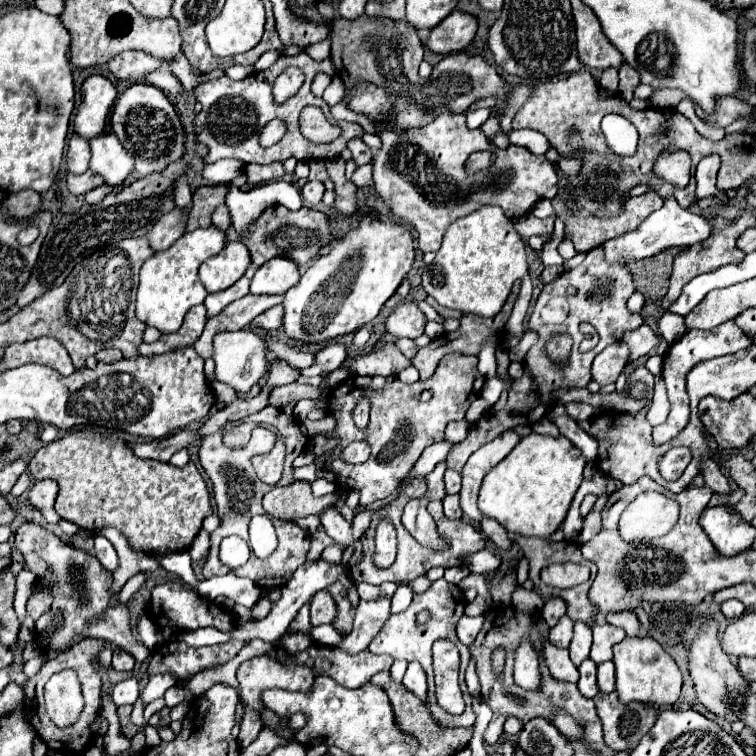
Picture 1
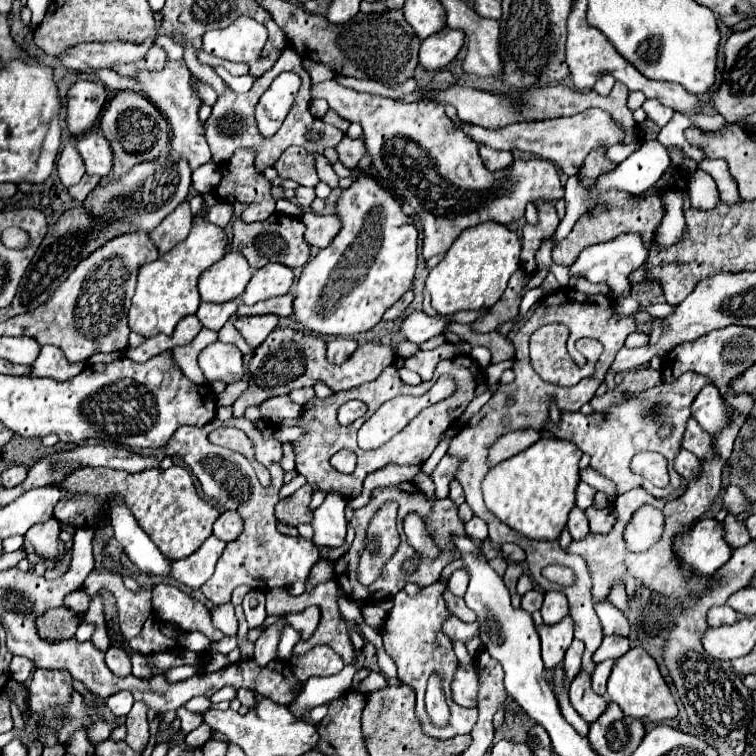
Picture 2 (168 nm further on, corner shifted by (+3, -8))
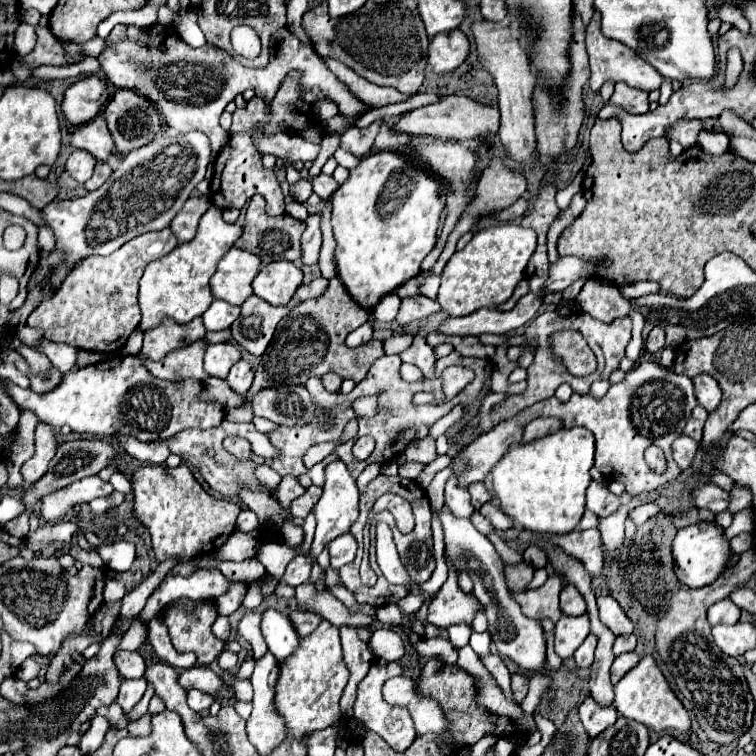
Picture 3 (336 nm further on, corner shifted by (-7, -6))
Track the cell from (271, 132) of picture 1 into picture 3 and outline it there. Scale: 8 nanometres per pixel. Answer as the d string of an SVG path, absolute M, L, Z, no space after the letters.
M249 134L231 136L215 160L215 176L211 180L211 200L219 208L241 208L253 194L261 194L267 200L269 216L285 214L285 196L273 170L265 170L261 154L253 146Z

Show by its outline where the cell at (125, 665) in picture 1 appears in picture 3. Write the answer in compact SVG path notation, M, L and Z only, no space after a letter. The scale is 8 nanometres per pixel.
M119 650L115 654L115 666L121 678L143 678L143 672L145 672L145 660L139 652Z

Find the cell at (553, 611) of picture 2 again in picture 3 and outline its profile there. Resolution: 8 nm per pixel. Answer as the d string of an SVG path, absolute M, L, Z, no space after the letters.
M567 584L561 590L561 612L565 616L581 616L581 614L585 614L585 610L587 610L587 606L585 606L583 596L577 592L575 586Z

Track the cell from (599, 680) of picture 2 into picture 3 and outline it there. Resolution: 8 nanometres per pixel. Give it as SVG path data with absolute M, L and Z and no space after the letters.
M627 652L627 654L617 656L611 666L611 684L617 684L637 662L639 662L639 656L635 652Z

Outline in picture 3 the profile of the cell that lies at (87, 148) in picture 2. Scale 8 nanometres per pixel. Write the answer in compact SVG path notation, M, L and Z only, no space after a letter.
M97 116L91 122L77 128L71 136L71 144L75 148L91 152L93 158L99 162L107 162L109 156L115 152L115 142L103 116Z

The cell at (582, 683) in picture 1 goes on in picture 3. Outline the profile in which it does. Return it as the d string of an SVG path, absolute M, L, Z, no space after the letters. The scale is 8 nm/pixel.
M591 694L585 696L585 700L579 706L579 718L587 730L587 734L591 738L595 738L597 734L601 734L607 726L615 724L617 720L617 710L615 706L599 706Z

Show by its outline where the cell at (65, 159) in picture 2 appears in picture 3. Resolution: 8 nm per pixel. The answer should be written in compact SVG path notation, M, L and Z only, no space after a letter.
M73 150L69 160L67 160L67 172L69 176L73 176L79 184L85 184L91 174L93 174L93 168L95 168L95 158L89 154L89 152L83 152L83 150Z

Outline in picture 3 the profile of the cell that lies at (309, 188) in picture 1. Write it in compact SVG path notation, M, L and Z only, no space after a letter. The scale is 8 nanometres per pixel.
M301 180L297 186L291 188L291 194L297 202L307 202L307 198L313 194L313 188L311 188L311 182L309 180Z

